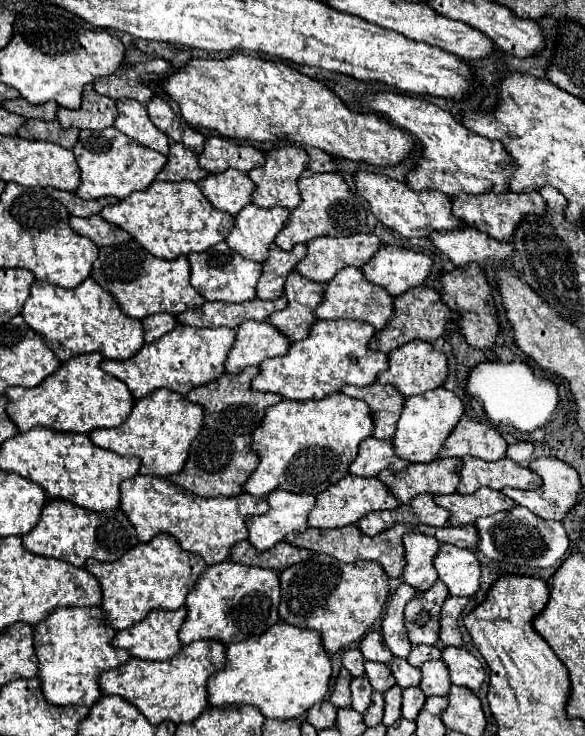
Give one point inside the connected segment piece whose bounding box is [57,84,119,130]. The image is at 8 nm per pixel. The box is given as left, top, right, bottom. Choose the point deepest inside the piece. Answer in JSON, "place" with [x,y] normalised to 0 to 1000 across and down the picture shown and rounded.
{"place":[166,152]}

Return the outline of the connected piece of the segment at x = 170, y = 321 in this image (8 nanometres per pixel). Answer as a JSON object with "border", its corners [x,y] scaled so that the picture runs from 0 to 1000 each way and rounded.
{"border":[[[265,427],[265,429],[244,432],[241,440],[248,448],[248,465],[262,465],[262,462],[275,459],[279,454],[292,451],[303,443],[303,435],[292,427]]]}

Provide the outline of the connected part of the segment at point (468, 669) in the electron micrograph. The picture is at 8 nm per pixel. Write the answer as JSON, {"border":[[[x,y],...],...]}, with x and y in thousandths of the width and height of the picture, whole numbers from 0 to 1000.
{"border":[[[764,878],[757,883],[757,899],[768,908],[774,929],[819,940],[829,921],[829,910],[826,910],[826,902],[805,886],[798,886],[795,880]]]}

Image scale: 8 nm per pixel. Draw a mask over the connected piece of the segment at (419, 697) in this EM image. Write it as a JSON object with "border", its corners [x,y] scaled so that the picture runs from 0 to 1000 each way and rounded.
{"border":[[[696,935],[689,938],[689,976],[709,978],[726,957],[726,943],[720,935]]]}

